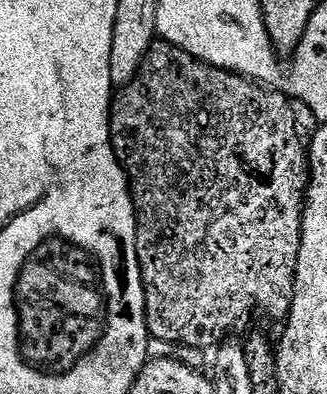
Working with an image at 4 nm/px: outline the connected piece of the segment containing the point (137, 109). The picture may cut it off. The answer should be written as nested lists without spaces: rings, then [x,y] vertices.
[[[158,39],[149,48],[149,53],[143,58],[141,69],[135,74],[131,83],[124,85],[113,97],[113,107],[109,110],[109,137],[113,143],[113,152],[121,164],[121,169],[129,178],[129,193],[133,196],[133,209],[137,215],[137,257],[141,267],[141,277],[145,287],[145,321],[149,327],[149,334],[152,339],[166,340],[167,343],[180,346],[186,344],[189,348],[205,348],[208,344],[216,345],[224,341],[228,328],[233,328],[252,308],[262,308],[273,320],[284,321],[289,314],[289,307],[293,305],[293,283],[297,273],[297,263],[299,262],[299,246],[301,245],[301,217],[305,211],[305,198],[307,195],[307,148],[301,144],[301,136],[297,133],[297,116],[293,113],[290,97],[284,91],[273,92],[272,87],[266,86],[256,80],[248,80],[245,76],[238,76],[237,73],[229,71],[227,68],[216,68],[210,64],[204,64],[201,60],[196,60],[191,54],[187,54],[183,49],[176,48],[173,44],[168,44],[166,40]]]

